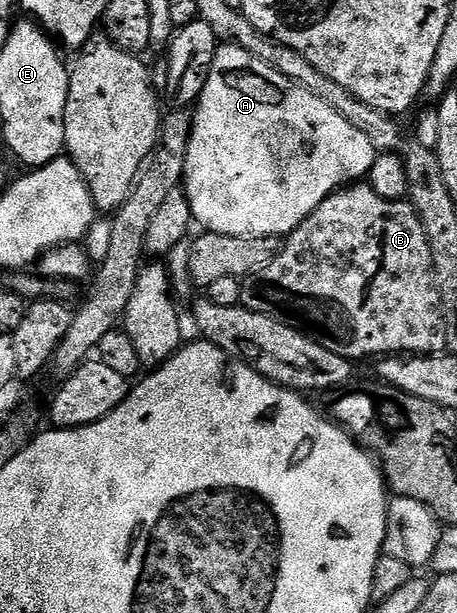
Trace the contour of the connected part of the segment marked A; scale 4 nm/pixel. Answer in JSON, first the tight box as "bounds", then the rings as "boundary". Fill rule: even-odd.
{"bounds":[183,42,379,238],"boundary":[[[225,42],[217,49],[215,62],[211,62],[211,74],[201,91],[201,99],[195,105],[193,133],[187,150],[183,187],[185,195],[189,198],[193,219],[198,225],[202,224],[200,226],[202,229],[219,234],[231,234],[232,236],[276,236],[284,238],[290,232],[294,232],[332,192],[368,177],[373,160],[377,155],[379,155],[378,149],[373,148],[371,142],[367,142],[367,134],[355,130],[355,126],[351,126],[351,122],[347,122],[347,118],[343,118],[335,110],[331,110],[331,106],[327,106],[327,102],[315,98],[315,94],[311,94],[291,78],[279,74],[279,70],[275,70],[267,62],[255,58],[255,54],[240,48],[238,44]]]}

